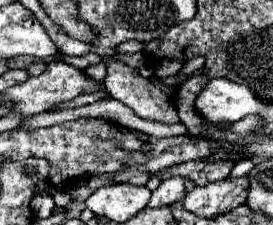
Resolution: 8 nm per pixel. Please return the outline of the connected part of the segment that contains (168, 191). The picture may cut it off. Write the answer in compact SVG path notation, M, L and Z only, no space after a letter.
M171 176L159 184L157 190L153 190L153 196L149 200L149 208L157 206L171 206L175 200L185 196L183 188L183 178L181 176Z

